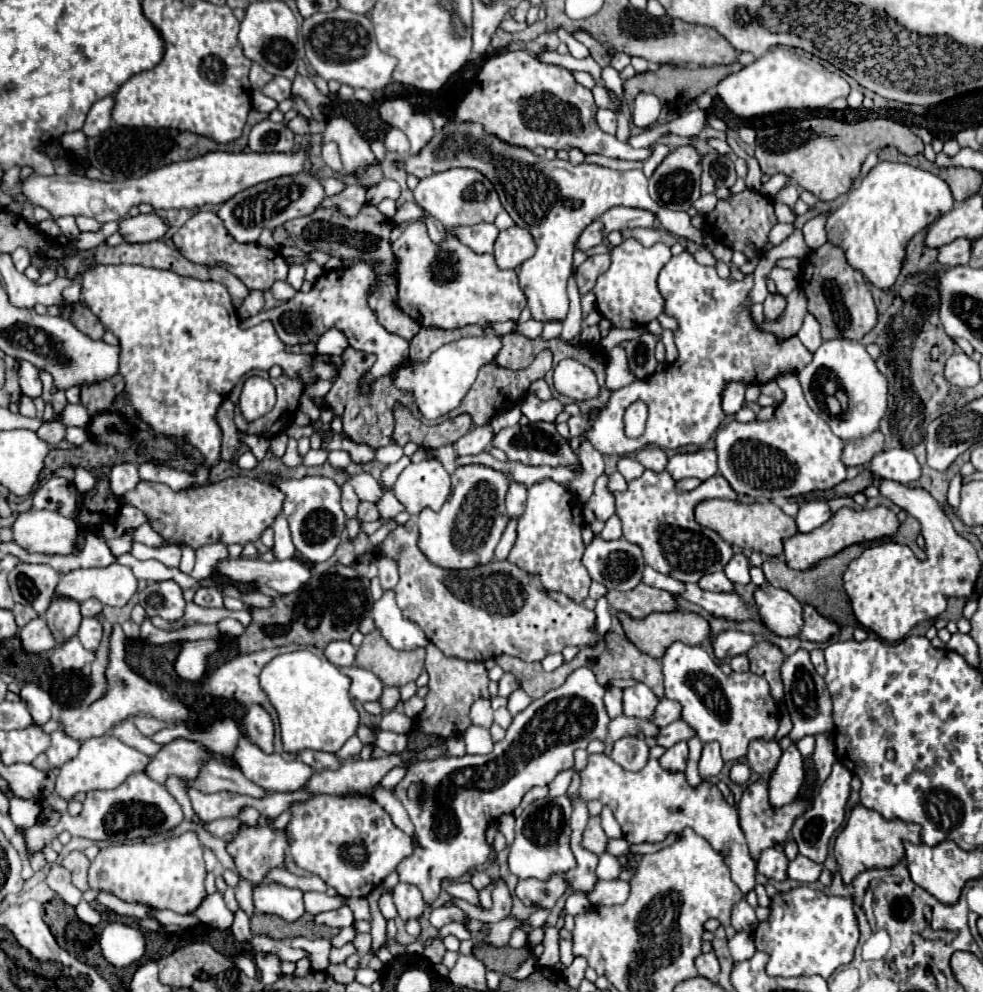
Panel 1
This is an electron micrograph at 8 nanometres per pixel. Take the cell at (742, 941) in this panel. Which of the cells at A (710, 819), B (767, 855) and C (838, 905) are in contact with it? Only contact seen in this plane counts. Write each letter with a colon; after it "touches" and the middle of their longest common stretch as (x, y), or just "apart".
A: apart
B: apart
C: touches (754, 941)

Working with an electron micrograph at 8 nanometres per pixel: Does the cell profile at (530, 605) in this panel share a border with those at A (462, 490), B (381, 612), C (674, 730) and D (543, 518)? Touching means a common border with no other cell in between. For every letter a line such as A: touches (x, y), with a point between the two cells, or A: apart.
A: touches (436, 563)
B: touches (409, 617)
C: apart
D: touches (541, 583)

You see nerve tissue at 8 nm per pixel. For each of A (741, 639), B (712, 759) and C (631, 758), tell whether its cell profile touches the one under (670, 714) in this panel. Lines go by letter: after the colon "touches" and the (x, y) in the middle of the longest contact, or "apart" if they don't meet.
A: apart
B: apart
C: apart

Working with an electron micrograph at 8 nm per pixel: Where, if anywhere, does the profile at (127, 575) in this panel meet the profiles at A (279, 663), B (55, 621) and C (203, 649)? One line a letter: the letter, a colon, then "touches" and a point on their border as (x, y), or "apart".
A: apart
B: touches (68, 597)
C: apart

